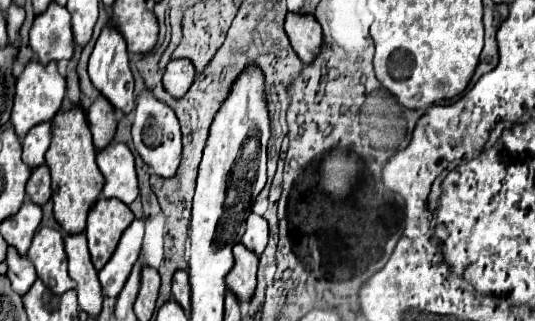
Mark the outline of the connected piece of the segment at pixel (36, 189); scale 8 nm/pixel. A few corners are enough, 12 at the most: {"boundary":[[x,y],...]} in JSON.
{"boundary":[[45,164],[31,170],[27,196],[39,206],[51,198]]}

